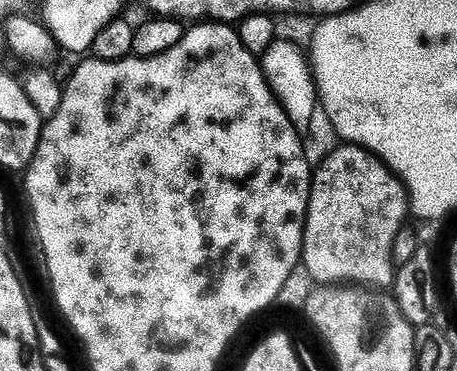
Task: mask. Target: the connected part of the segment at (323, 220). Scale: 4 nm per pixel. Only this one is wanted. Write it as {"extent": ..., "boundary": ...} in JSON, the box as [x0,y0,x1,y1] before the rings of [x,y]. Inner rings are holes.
{"extent":[302,144,410,288],"boundary":[[[340,144],[337,150],[332,150],[324,158],[321,166],[315,167],[312,175],[312,191],[308,201],[308,218],[304,221],[304,253],[302,255],[303,269],[308,269],[310,277],[316,281],[316,284],[367,284],[372,288],[388,288],[394,282],[394,263],[392,260],[392,249],[394,240],[400,230],[405,229],[404,222],[410,218],[410,203],[408,201],[408,191],[404,189],[403,182],[392,173],[392,169],[385,162],[380,161],[376,155],[368,150],[363,150],[360,146],[351,144]]]}

